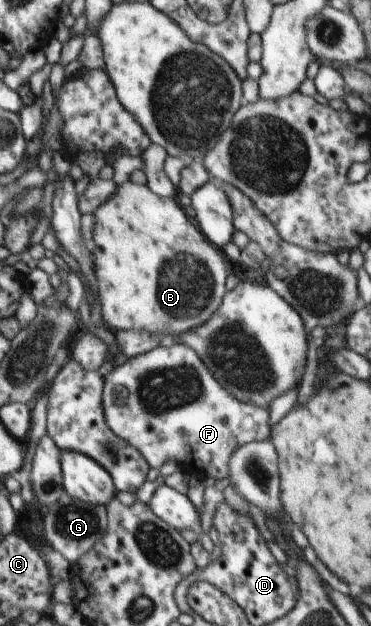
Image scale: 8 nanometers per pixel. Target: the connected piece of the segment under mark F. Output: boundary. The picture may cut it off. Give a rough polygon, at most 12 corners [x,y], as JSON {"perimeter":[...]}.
{"perimeter":[[187,345],[104,376],[109,427],[159,470],[227,478],[270,438]]}

